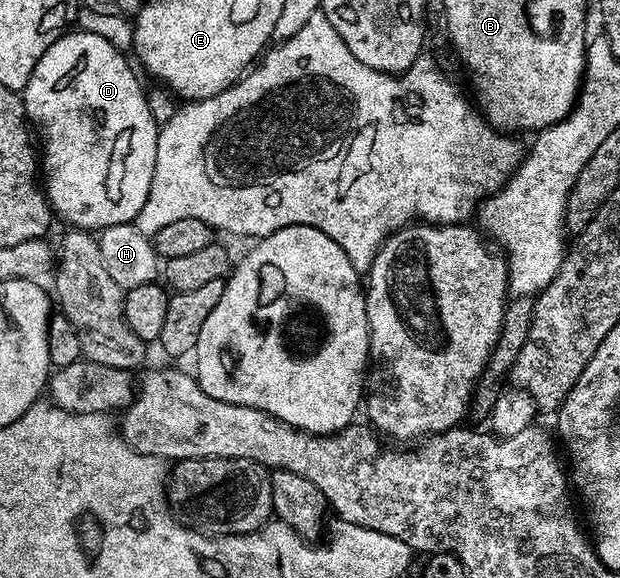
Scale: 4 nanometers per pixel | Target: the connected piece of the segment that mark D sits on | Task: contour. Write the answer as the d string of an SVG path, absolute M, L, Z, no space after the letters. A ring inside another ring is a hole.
M81 30L67 31L36 62L32 74L28 78L24 91L21 93L22 103L26 106L27 121L42 135L42 148L40 144L40 172L44 177L44 191L47 201L55 213L58 212L64 219L78 230L101 230L117 224L128 224L140 214L140 206L148 198L148 190L152 186L152 174L156 170L156 142L158 141L159 125L153 120L152 111L149 110L147 93L142 90L136 73L130 69L128 61L122 57L123 49L119 45L108 42L108 38L100 38L100 34L88 34Z

